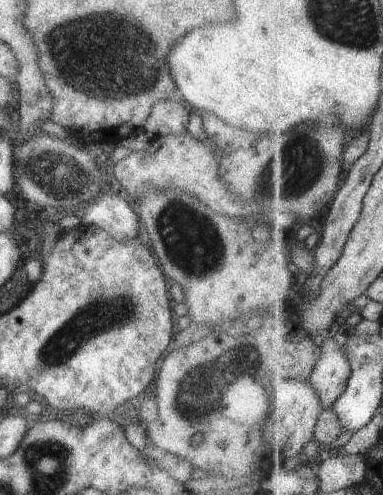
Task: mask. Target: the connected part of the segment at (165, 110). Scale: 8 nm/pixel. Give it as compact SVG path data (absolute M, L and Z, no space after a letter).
M159 101L153 105L151 114L144 122L145 132L151 137L180 135L187 132L191 113L177 101Z

